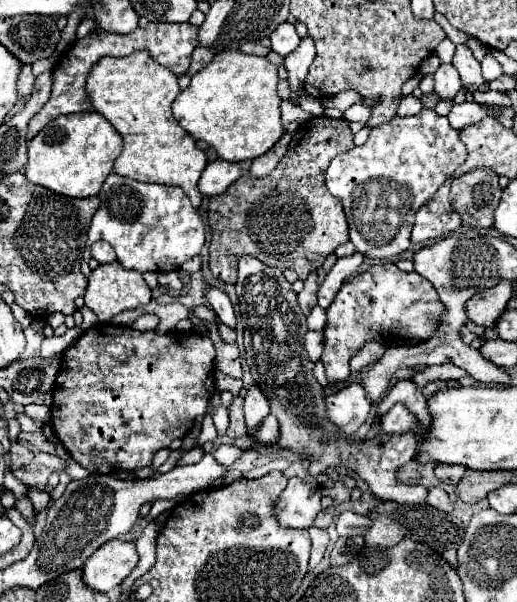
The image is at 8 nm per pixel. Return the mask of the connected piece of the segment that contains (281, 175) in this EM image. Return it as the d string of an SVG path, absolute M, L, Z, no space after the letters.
M313 117L299 125L275 171L263 179L245 173L225 193L211 197L207 217L211 227L211 273L225 283L235 283L235 257L243 255L251 255L269 267L293 269L301 281L319 269L327 255L349 241L343 205L327 191L325 171L333 157L353 147L349 121Z

